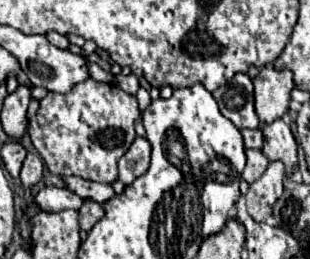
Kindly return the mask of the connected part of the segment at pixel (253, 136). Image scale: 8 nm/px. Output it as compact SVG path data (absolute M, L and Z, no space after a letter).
M242 129L246 149L260 149L262 147L262 131L260 129Z

